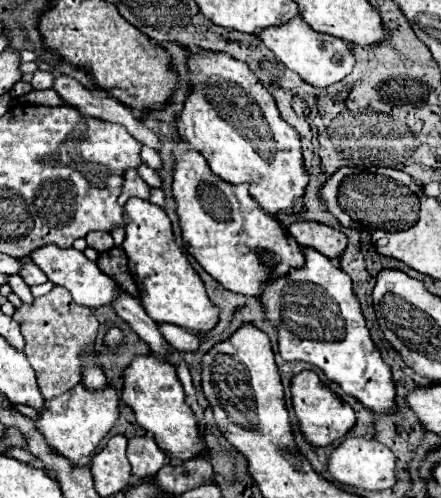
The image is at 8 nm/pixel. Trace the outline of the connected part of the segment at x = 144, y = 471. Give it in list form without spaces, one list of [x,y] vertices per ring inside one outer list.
[[[138,436],[128,440],[128,460],[136,478],[154,476],[166,460],[166,454],[154,444],[152,436]]]

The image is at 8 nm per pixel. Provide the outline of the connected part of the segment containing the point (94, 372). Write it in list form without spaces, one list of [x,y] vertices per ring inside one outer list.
[[[84,354],[82,360],[84,360],[84,364],[86,364],[82,384],[84,384],[86,388],[90,388],[90,390],[100,390],[100,388],[104,388],[106,376],[104,376],[104,372],[102,372],[100,368],[96,368],[96,366],[92,364],[92,354]]]

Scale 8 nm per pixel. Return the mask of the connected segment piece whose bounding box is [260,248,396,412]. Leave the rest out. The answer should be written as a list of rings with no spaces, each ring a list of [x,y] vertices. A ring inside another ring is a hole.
[[[304,248],[306,266],[264,286],[260,302],[266,316],[278,328],[278,346],[284,360],[304,360],[318,366],[328,380],[342,386],[374,412],[396,412],[396,384],[392,368],[370,338],[360,300],[352,290],[350,276],[338,262]]]

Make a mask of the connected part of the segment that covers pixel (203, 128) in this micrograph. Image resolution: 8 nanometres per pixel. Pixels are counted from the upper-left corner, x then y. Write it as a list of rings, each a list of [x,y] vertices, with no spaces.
[[[196,50],[194,54],[190,52],[190,72],[194,80],[194,90],[192,96],[186,100],[184,112],[180,116],[182,138],[206,158],[210,170],[216,176],[232,184],[248,182],[250,194],[254,196],[254,200],[260,202],[260,206],[268,214],[290,212],[302,216],[304,212],[302,198],[306,194],[310,178],[304,170],[300,136],[292,126],[288,126],[280,118],[274,98],[266,92],[266,88],[258,82],[258,78],[250,72],[250,68],[244,62],[238,62],[228,54],[210,50]]]

